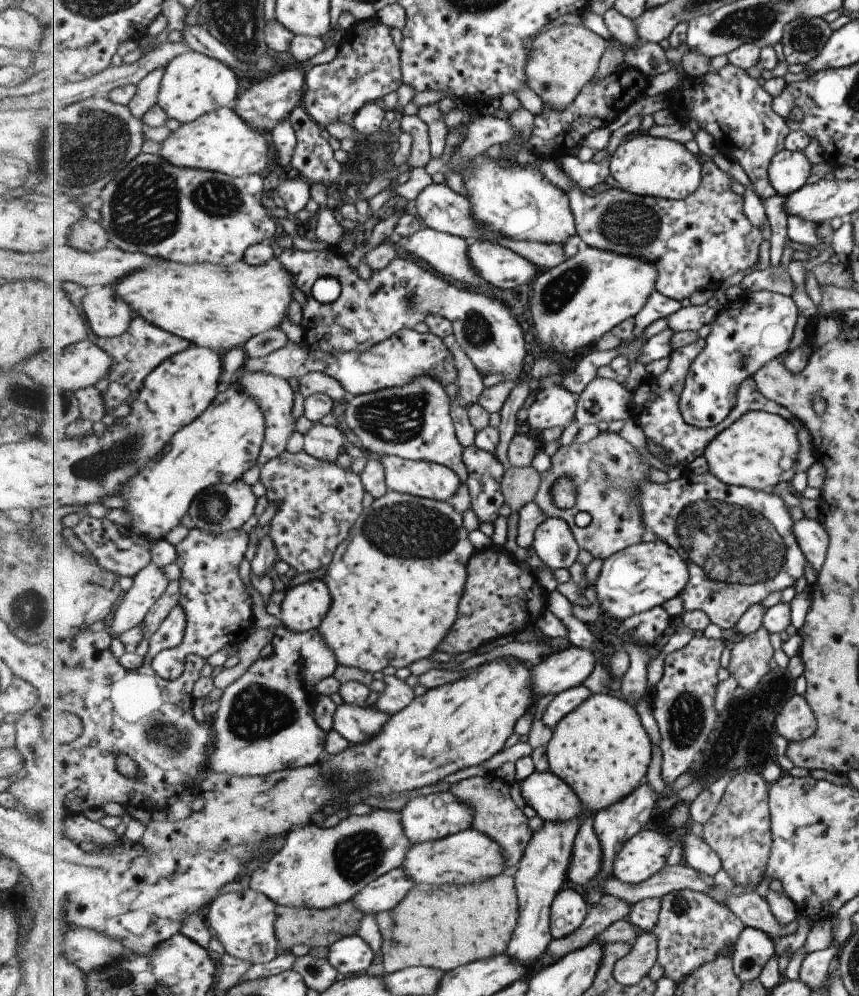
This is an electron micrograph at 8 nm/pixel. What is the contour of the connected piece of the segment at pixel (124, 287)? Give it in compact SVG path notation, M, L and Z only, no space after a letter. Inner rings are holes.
M273 257L261 266L246 261L231 266L213 263L186 265L162 259L128 274L111 286L135 315L199 347L228 351L243 347L258 334L280 328L293 300L293 285L297 287L292 274L283 268L278 258Z

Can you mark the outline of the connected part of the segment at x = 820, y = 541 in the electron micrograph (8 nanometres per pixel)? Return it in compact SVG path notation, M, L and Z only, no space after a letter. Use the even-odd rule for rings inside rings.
M804 516L794 522L794 533L806 553L808 562L811 563L811 568L818 574L828 545L828 538L821 521L817 522Z

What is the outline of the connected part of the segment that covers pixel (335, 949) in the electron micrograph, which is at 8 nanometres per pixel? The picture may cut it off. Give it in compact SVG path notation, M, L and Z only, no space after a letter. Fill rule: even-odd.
M353 935L332 944L327 958L341 976L350 976L365 972L371 966L375 952L361 936Z

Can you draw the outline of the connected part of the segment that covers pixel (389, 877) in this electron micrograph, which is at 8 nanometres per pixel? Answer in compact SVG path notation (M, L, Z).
M399 867L373 881L366 889L363 889L358 895L355 895L353 900L361 910L364 910L365 914L376 916L381 911L389 912L397 905L400 905L415 885L417 885L416 882L406 873L406 870L403 867Z

